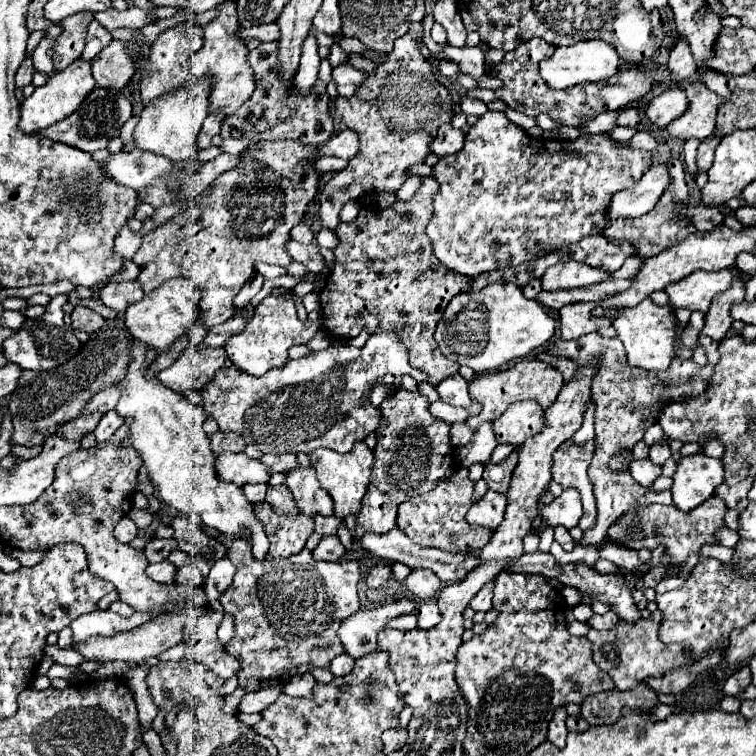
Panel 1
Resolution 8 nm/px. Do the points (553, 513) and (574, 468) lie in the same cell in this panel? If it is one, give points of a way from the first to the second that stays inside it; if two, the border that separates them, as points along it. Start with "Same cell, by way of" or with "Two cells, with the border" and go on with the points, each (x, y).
Two cells, with the border (564, 491), (565, 489), (577, 490), (580, 493), (584, 515), (581, 517), (581, 520), (578, 522), (578, 525)

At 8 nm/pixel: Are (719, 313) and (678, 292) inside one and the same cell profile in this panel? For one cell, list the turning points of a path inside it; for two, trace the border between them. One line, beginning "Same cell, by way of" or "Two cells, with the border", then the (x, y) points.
Two cells, with the border (704, 314), (707, 314), (707, 311), (709, 311), (713, 299), (723, 291), (728, 291), (735, 279), (745, 282)

